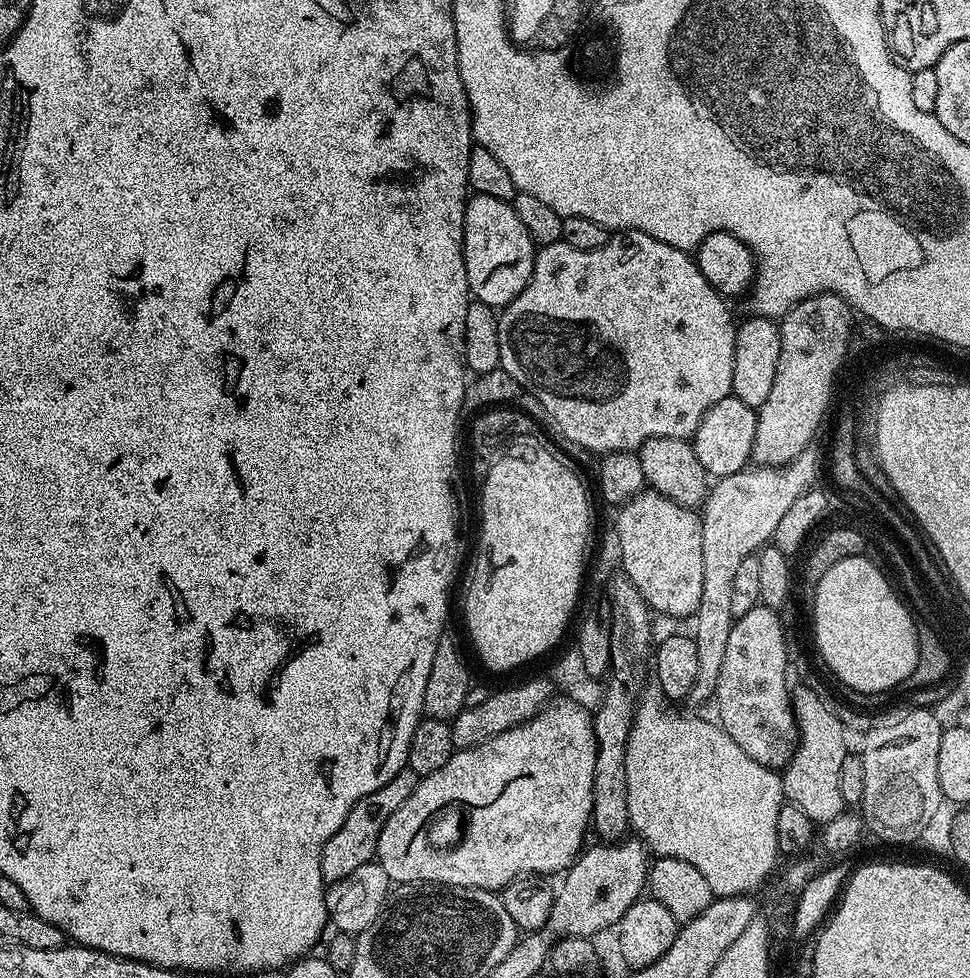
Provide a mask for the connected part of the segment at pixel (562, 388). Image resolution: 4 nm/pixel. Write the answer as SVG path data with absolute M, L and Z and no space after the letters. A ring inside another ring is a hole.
M620 230L615 234L609 235L608 240L602 246L598 246L598 250L574 250L574 246L566 246L563 240L554 242L553 244L545 244L536 253L536 261L532 267L532 277L528 279L528 285L519 292L510 303L504 305L498 316L498 350L500 351L500 367L504 369L506 374L510 374L510 378L514 378L514 382L520 384L521 389L525 393L529 392L534 399L540 403L540 408L556 423L556 428L569 440L572 444L577 444L580 448L585 448L588 452L600 452L599 454L607 454L611 452L630 452L635 453L650 438L676 438L678 440L688 440L695 436L698 426L702 422L702 418L706 414L706 410L710 410L710 406L714 406L714 402L722 402L722 398L732 395L732 383L734 382L734 350L736 349L736 329L737 321L732 321L732 312L728 309L729 301L720 293L713 290L710 282L706 282L706 278L702 274L702 270L697 266L695 259L689 253L683 252L681 248L670 246L666 242L658 242L654 238L650 238L650 234L645 232L634 232L631 230Z

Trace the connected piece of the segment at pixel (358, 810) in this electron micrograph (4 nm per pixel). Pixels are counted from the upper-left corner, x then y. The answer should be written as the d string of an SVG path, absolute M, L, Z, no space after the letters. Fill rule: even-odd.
M405 766L401 772L394 774L394 778L390 778L390 782L386 782L386 786L378 786L374 794L366 794L366 798L359 800L354 810L346 814L346 822L342 822L338 834L334 834L334 838L330 838L330 842L326 842L322 850L320 869L329 885L336 884L340 879L346 879L358 866L374 860L382 826L386 826L386 822L390 822L390 814L394 814L394 810L398 810L398 806L402 806L402 802L406 802L410 794L414 794L421 779L422 777L416 771Z

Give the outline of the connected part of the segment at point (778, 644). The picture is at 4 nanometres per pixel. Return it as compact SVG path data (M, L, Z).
M758 606L746 614L735 617L730 638L726 642L726 659L722 662L722 674L718 674L718 686L714 693L714 705L721 728L762 766L783 770L796 756L800 744L800 727L792 711L790 683L790 653L784 640L784 625L773 609Z

